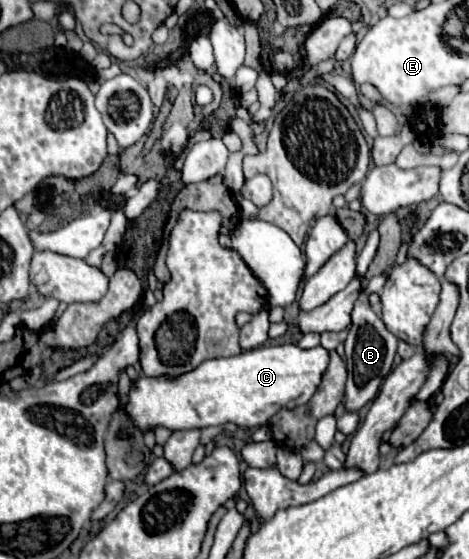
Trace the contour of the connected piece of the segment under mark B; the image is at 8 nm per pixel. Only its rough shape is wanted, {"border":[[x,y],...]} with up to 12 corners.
{"border":[[353,309],[345,339],[347,391],[355,413],[377,397],[399,339],[371,311]]}

